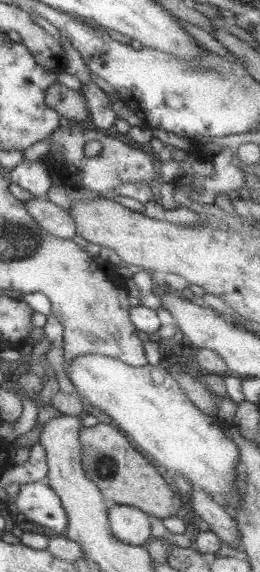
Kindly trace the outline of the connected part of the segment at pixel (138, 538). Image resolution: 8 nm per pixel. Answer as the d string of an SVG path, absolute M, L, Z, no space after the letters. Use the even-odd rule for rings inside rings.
M112 503L109 509L113 531L124 542L146 546L152 536L152 516L141 507Z

